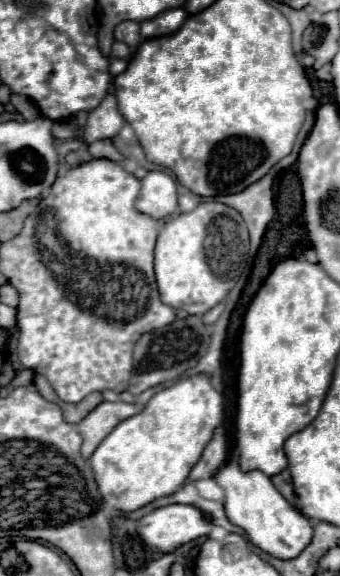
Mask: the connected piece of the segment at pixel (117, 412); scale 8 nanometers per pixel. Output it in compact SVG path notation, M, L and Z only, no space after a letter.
M101 402L89 416L85 416L75 428L83 436L81 454L89 458L95 448L101 444L101 440L125 418L135 416L141 410L139 404L127 404L127 402Z

